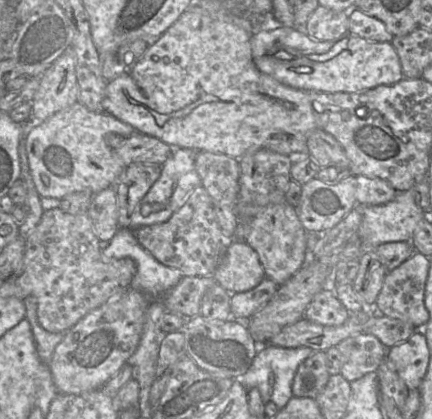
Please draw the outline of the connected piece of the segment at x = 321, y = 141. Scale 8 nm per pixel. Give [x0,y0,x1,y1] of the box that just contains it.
[307,128,349,168]

